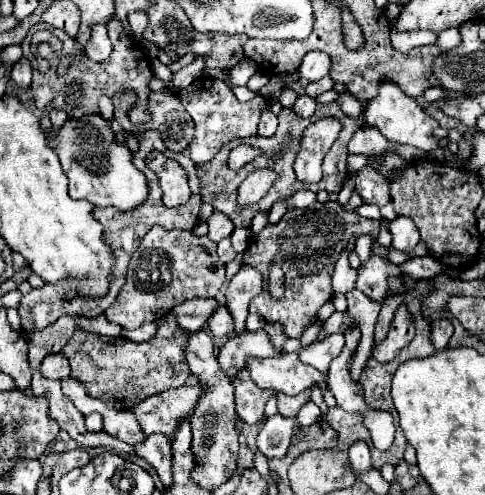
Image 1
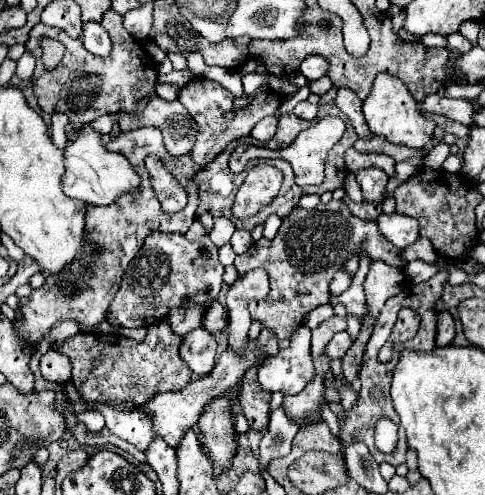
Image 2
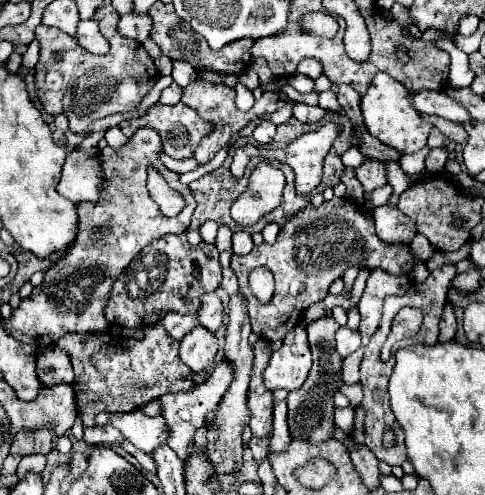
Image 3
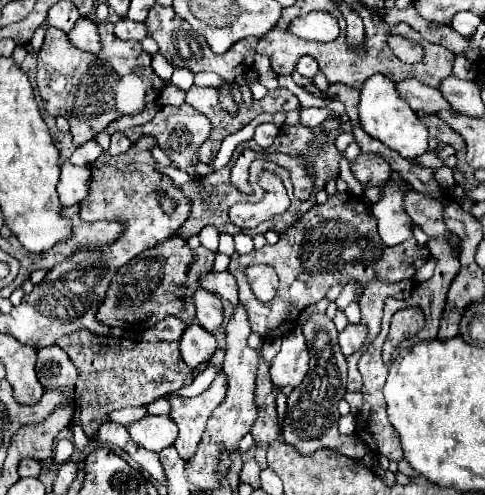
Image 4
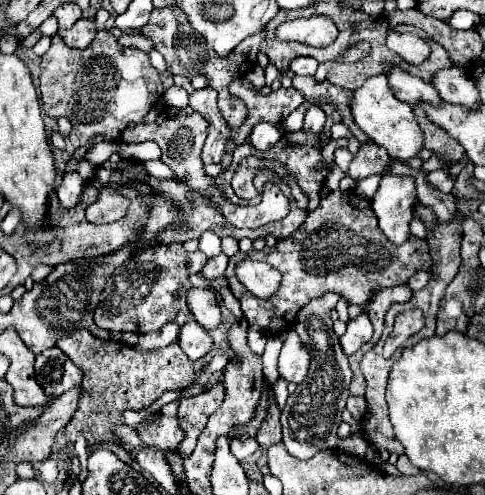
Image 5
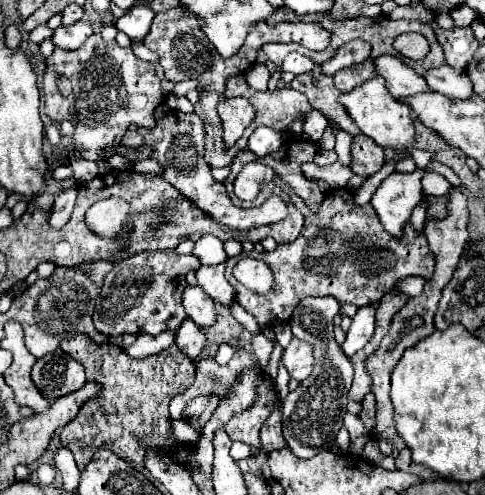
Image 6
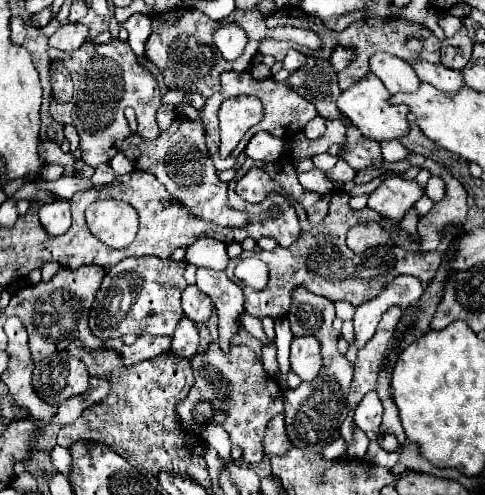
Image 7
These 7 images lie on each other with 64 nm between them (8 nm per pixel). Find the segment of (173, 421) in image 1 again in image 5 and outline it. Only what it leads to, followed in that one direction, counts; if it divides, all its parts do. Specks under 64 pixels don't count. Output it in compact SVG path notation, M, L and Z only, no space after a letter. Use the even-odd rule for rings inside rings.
M216 384L210 390L198 394L198 396L190 396L190 398L182 398L178 404L178 424L184 430L184 440L178 446L178 452L182 458L188 458L194 448L196 448L196 440L200 436L200 432L206 426L206 420L210 418L210 414L222 404L224 400L224 384Z

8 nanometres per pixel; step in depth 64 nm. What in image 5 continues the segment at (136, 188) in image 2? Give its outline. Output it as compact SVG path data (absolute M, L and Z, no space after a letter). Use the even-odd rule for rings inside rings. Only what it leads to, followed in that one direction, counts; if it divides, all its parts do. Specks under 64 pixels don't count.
M66 172L62 176L62 184L56 190L58 200L60 200L60 206L62 208L76 206L80 202L80 198L82 198L84 184L86 184L86 180L78 172Z

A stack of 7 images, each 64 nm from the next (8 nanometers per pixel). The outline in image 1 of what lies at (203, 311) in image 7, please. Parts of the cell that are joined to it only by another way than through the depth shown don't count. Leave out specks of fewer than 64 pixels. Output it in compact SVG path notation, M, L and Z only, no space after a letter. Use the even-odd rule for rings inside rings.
M220 306L208 320L208 328L216 338L228 338L234 332L234 320L226 306Z

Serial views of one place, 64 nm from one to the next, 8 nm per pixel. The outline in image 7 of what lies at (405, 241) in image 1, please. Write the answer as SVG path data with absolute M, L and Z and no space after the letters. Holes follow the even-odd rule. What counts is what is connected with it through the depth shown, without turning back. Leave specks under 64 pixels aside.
M390 176L370 194L368 208L376 210L382 218L398 224L416 204L416 200L422 198L422 194L424 190L414 178L408 180L402 176Z

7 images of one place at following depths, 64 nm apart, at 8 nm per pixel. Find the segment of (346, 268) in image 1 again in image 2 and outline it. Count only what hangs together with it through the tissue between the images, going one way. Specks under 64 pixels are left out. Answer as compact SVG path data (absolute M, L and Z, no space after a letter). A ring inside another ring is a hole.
M342 266L338 272L336 272L336 276L332 278L332 282L330 282L330 292L332 294L340 294L340 292L344 292L344 290L348 290L348 286L352 284L352 276L346 272L346 268Z

